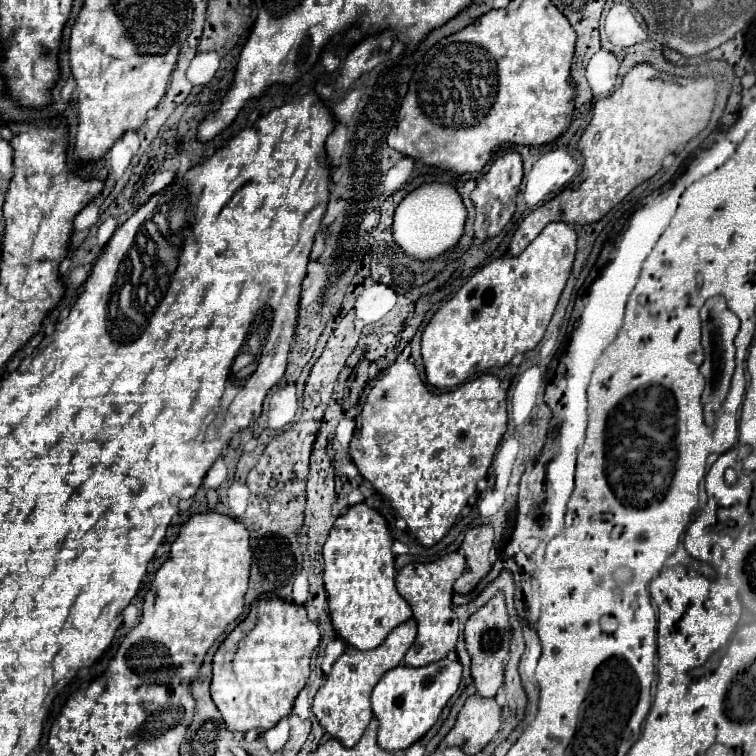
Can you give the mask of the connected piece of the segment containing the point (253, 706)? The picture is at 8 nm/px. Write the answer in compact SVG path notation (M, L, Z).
M266 596L260 598L256 604L258 616L252 630L252 614L240 622L228 638L220 644L218 652L214 654L214 678L212 678L212 700L218 706L220 714L224 716L224 722L228 730L232 732L248 732L256 728L258 732L266 732L272 728L280 718L288 716L292 712L294 700L298 692L304 688L306 678L310 674L310 660L312 652L316 650L320 642L320 628L318 622L308 618L308 612L304 606L298 606L294 602L282 600L278 596Z

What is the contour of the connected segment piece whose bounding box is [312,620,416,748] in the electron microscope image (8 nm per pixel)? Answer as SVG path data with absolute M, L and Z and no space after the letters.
M408 620L396 626L378 648L358 650L354 646L348 646L346 652L334 662L332 672L326 676L326 682L314 696L314 704L312 704L318 722L332 738L338 738L348 748L360 740L362 732L366 730L372 718L372 710L370 710L372 688L378 684L384 672L388 672L390 668L402 662L406 650L414 642L414 636L416 636L416 620Z

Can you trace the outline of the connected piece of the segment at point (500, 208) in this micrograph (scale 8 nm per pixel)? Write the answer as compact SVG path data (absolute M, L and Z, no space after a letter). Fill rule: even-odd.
M508 152L500 158L496 158L490 166L490 170L484 174L482 180L478 180L478 186L470 194L474 206L476 206L476 220L474 220L474 232L478 240L488 240L498 236L504 226L510 222L510 218L516 212L516 196L520 192L522 184L522 158L516 152Z

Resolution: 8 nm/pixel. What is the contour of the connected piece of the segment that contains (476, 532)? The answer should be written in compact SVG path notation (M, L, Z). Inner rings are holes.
M480 524L466 532L464 542L462 542L462 550L466 554L466 568L454 584L456 592L460 594L472 592L474 586L488 574L490 570L488 552L494 544L492 540L494 540L494 530L490 524Z

